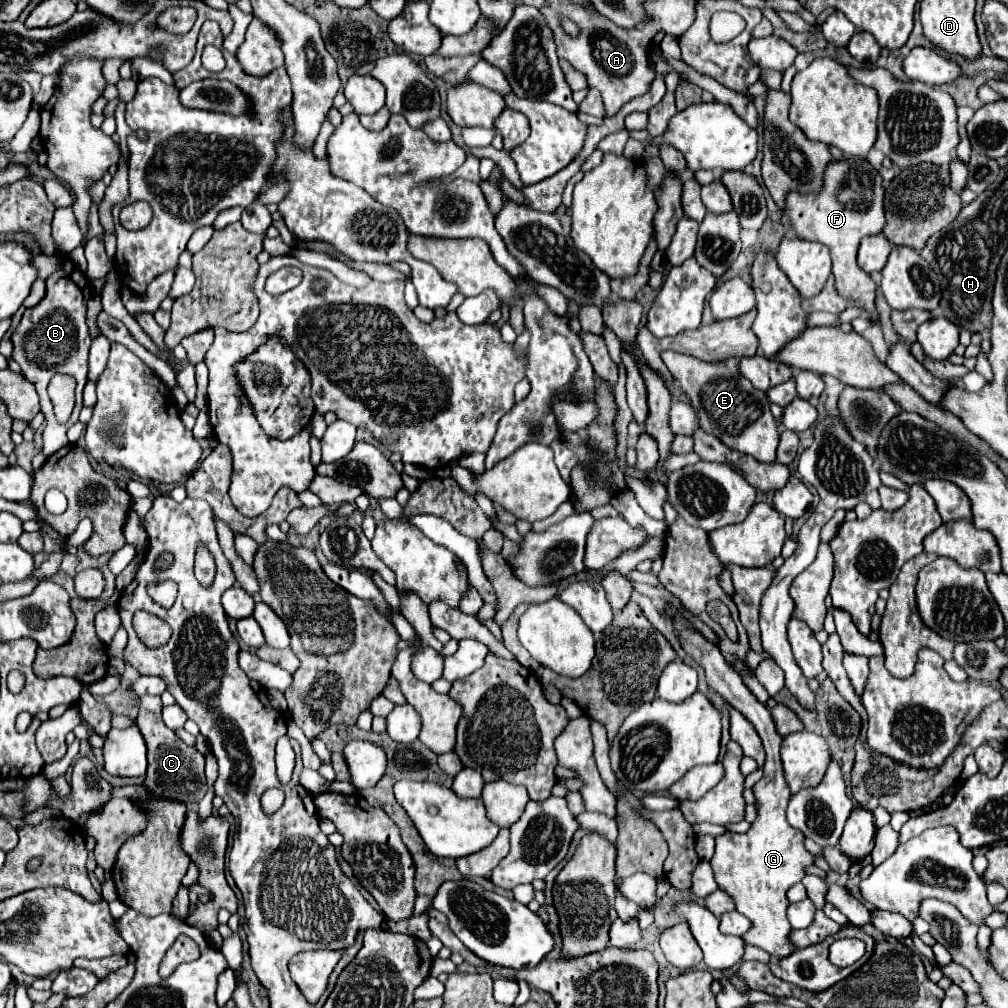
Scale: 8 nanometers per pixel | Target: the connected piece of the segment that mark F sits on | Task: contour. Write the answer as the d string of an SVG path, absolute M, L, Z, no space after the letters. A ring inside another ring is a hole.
M866 157L830 161L828 169L824 171L822 189L812 195L802 195L796 191L788 193L784 213L788 215L792 229L796 231L798 237L824 243L830 249L832 273L836 277L838 293L856 301L870 313L872 321L878 321L878 311L874 305L876 285L872 283L868 273L864 273L856 263L856 251L864 235L880 233L882 227L886 225L884 185L880 171L874 169Z

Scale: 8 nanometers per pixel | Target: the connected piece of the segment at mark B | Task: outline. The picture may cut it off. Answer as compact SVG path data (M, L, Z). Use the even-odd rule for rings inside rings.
M62 259L58 269L46 279L44 299L38 305L28 307L24 311L24 317L12 335L12 345L14 345L12 359L22 367L24 377L36 387L36 391L40 395L42 413L46 417L46 429L42 433L42 441L44 441L42 455L44 457L50 457L52 453L56 453L58 449L68 445L66 431L78 421L78 415L82 411L82 389L86 385L88 349L90 349L90 341L92 341L88 325L86 325L86 303L90 297L92 297L90 279L70 259ZM78 281L82 281L82 285L78 285ZM56 373L66 373L76 379L76 407L70 415L68 423L64 423L64 425L60 425L54 419L54 411L50 407L50 397L46 393L48 381Z

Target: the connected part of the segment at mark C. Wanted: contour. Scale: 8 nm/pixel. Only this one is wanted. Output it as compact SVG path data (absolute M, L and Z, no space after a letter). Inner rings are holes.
M150 695L140 697L138 725L148 747L148 773L144 779L144 785L148 785L148 793L152 793L152 797L168 797L170 801L184 801L186 805L202 801L202 797L208 791L204 775L204 755L198 749L188 747L174 731L170 731L164 725L160 697L150 697Z

